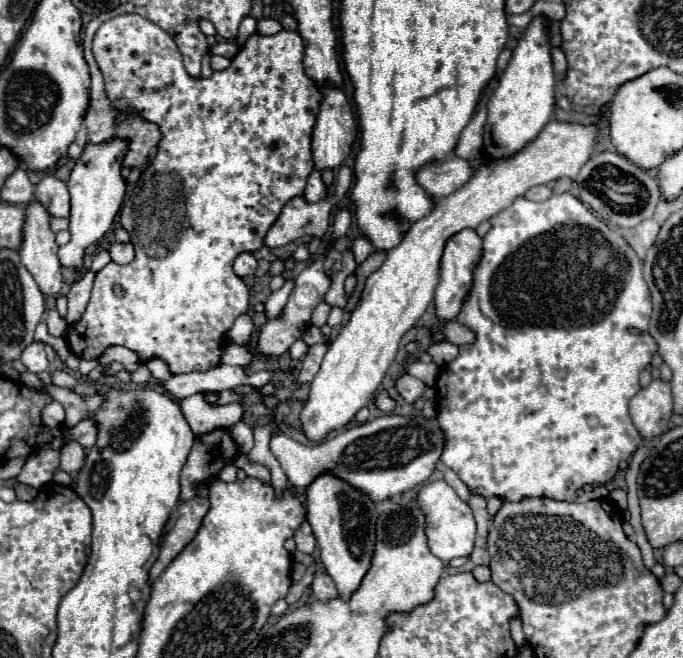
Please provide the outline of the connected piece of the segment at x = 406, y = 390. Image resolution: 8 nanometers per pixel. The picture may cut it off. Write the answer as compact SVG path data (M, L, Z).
M403 373L403 375L395 381L395 389L397 389L397 393L399 393L407 403L413 403L417 397L423 395L425 383L423 383L423 381L417 381L417 377L409 377L409 373Z

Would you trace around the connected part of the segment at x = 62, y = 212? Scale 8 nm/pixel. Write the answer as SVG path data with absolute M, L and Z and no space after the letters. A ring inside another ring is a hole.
M45 175L35 189L35 199L45 205L53 217L69 217L69 189L67 183L55 175Z

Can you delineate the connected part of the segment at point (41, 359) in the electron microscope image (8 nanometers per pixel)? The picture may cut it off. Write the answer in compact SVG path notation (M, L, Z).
M43 341L29 343L25 347L25 351L21 353L21 361L31 373L47 371L49 369L49 361L47 361L47 355L45 355L45 343Z

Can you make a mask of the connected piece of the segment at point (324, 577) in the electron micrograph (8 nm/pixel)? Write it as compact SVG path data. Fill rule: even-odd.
M315 571L311 589L313 589L313 595L317 599L321 599L321 601L329 601L329 599L337 597L337 587L335 587L333 579L325 571Z

